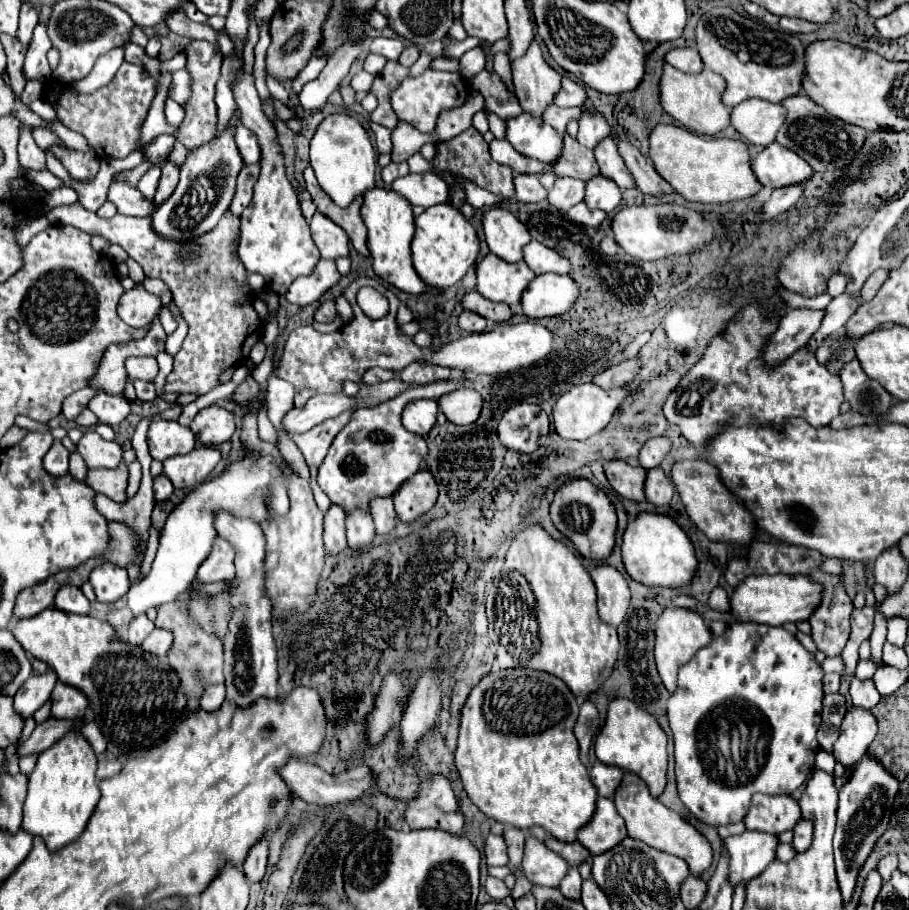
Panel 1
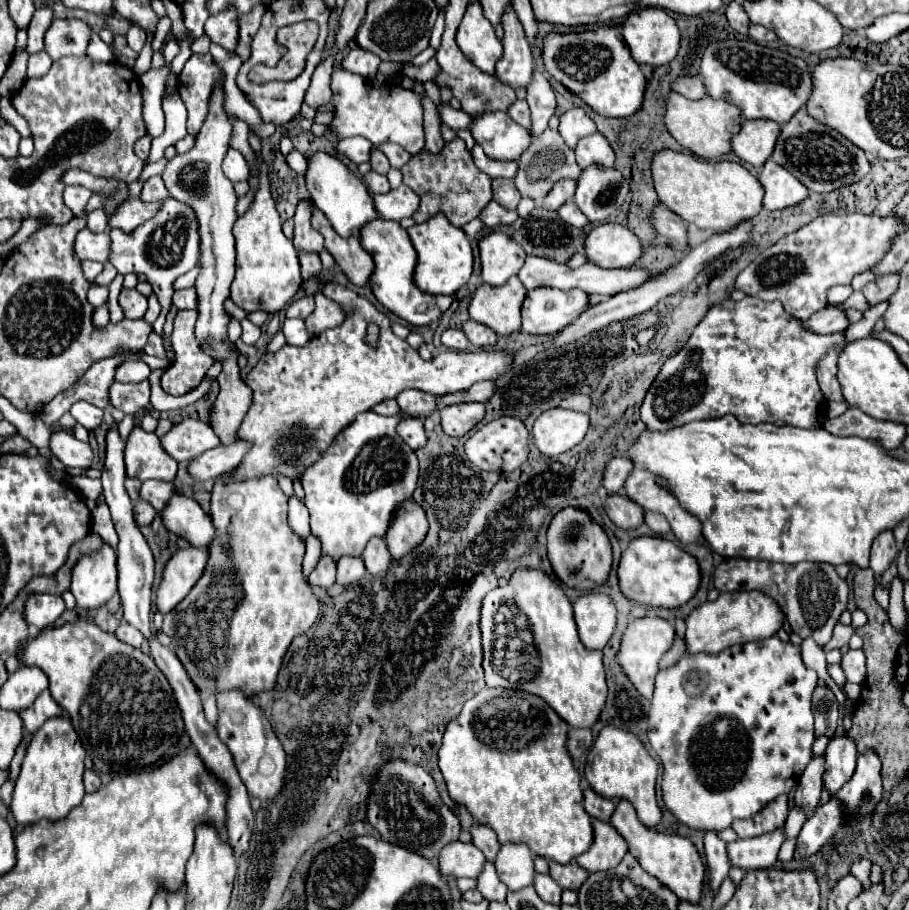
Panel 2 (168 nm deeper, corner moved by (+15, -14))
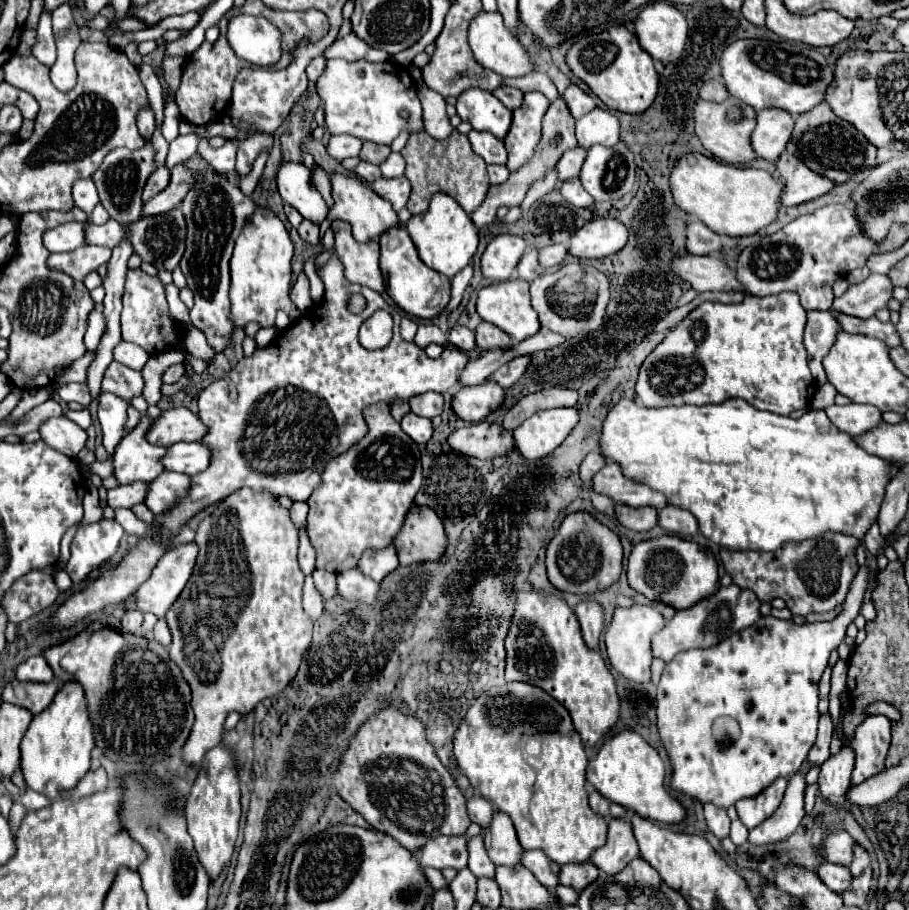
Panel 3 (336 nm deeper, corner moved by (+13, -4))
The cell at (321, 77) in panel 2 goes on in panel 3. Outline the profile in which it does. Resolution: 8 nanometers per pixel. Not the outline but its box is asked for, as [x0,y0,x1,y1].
[306,56,326,82]

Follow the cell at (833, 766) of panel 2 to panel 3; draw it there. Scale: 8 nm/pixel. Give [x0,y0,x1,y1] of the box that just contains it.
[818,746,854,800]

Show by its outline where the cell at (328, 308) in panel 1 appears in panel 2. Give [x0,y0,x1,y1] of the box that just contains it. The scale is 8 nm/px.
[286,296,314,320]

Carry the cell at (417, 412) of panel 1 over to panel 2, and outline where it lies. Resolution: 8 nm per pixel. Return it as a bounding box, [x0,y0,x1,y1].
[398,418,426,450]

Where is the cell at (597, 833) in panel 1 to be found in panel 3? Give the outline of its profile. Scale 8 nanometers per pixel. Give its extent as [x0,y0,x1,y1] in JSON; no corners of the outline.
[590,818,638,876]

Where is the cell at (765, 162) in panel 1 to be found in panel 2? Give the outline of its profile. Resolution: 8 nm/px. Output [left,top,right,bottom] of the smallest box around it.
[758,160,810,210]

